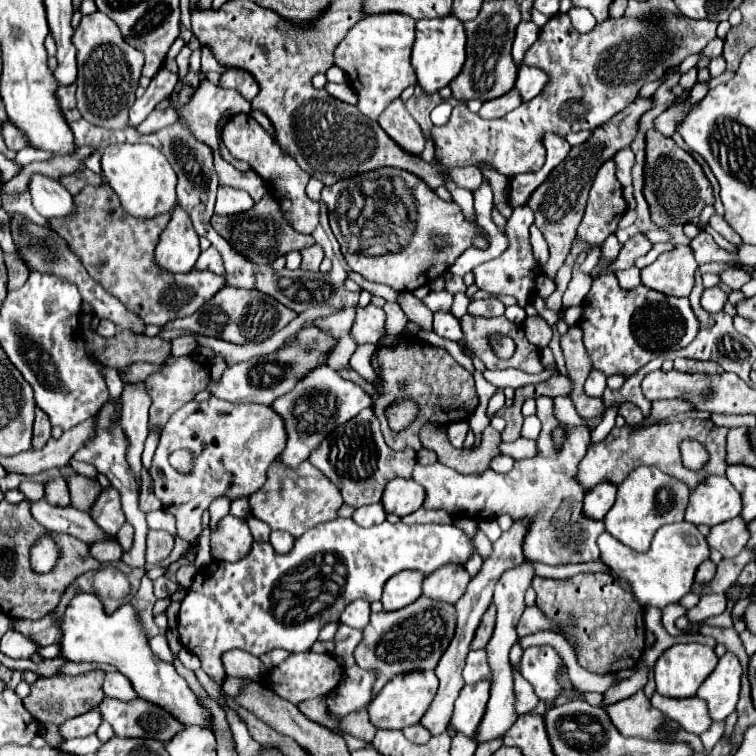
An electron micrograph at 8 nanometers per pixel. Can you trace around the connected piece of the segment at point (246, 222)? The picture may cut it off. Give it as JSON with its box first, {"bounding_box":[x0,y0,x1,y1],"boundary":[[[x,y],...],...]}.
{"bounding_box":[211,193,315,265],"boundary":[[[271,193],[265,195],[259,203],[255,203],[251,207],[251,211],[245,211],[239,215],[227,215],[227,217],[213,215],[211,225],[235,251],[239,251],[245,259],[249,259],[251,263],[257,263],[257,265],[263,265],[263,263],[269,265],[277,257],[287,255],[289,251],[299,251],[299,249],[315,243],[311,235],[303,235],[293,229],[293,225],[285,219],[277,199]]]}

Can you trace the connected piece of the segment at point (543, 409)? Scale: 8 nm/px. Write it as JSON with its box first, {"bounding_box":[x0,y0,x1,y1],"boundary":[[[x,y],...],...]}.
{"bounding_box":[413,397,605,565],"boundary":[[[551,397],[536,398],[536,416],[541,419],[543,429],[537,439],[539,455],[533,459],[515,461],[513,469],[507,475],[499,475],[495,471],[485,471],[483,475],[459,475],[449,467],[435,465],[415,465],[413,479],[425,487],[425,509],[443,509],[455,517],[472,517],[477,521],[490,518],[491,515],[509,513],[513,519],[529,517],[531,531],[523,543],[525,557],[545,565],[567,565],[567,563],[585,563],[599,561],[597,537],[605,531],[603,523],[593,523],[591,519],[583,519],[581,505],[583,493],[575,483],[571,483],[571,475],[575,475],[575,467],[579,459],[587,453],[589,431],[585,425],[579,427],[563,427],[565,439],[563,449],[555,447],[553,431],[561,427],[553,413]]]}

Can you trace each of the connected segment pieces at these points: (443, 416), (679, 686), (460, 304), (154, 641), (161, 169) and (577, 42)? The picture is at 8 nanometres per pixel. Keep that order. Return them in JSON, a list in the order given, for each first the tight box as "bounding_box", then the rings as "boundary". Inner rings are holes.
[{"bounding_box":[339,339,479,451],"boundary":[[[409,339],[409,345],[405,345],[405,347],[381,347],[381,349],[377,349],[375,357],[377,357],[377,363],[381,367],[377,385],[365,381],[351,367],[339,371],[339,375],[347,381],[361,385],[371,395],[373,411],[375,411],[377,419],[381,421],[381,433],[385,437],[385,443],[395,451],[401,451],[407,447],[419,451],[421,449],[419,431],[423,425],[427,425],[427,423],[449,425],[455,421],[469,419],[475,411],[475,407],[479,405],[473,376],[449,355],[449,351],[445,351],[441,347],[415,343],[413,339]],[[401,397],[409,397],[409,399],[415,399],[419,403],[419,419],[407,431],[393,433],[387,425],[387,417],[383,415],[383,409],[387,407],[387,403],[401,399]]]},{"bounding_box":[655,643,717,697],"boundary":[[[677,643],[655,661],[657,693],[665,697],[693,697],[705,677],[715,669],[717,655],[713,647],[695,647],[697,643]]]},{"bounding_box":[451,293,471,319],"boundary":[[[457,293],[454,295],[454,301],[451,308],[451,313],[460,319],[465,313],[467,313],[468,305],[471,299],[466,296],[465,293]]]},{"bounding_box":[149,635,173,661],"boundary":[[[155,635],[155,637],[151,637],[149,639],[149,645],[151,645],[151,649],[157,653],[157,657],[159,659],[165,659],[165,661],[173,661],[173,653],[169,651],[169,645],[167,645],[167,639],[165,639],[165,635]]]},{"bounding_box":[101,145,177,217],"boundary":[[[109,145],[101,153],[101,167],[107,183],[117,193],[123,209],[133,217],[155,217],[159,213],[169,213],[177,205],[175,185],[177,175],[173,167],[167,163],[165,155],[151,145]]]},{"bounding_box":[431,13,717,177],"boundary":[[[557,13],[557,15],[553,15],[551,19],[549,19],[549,23],[545,25],[545,27],[541,27],[541,33],[539,33],[539,39],[527,49],[527,53],[525,53],[525,59],[523,59],[523,65],[533,65],[533,67],[543,67],[543,71],[547,71],[547,73],[551,73],[551,83],[547,83],[547,87],[545,87],[545,91],[543,93],[539,93],[537,97],[533,97],[531,101],[525,101],[525,103],[521,103],[521,107],[519,109],[515,109],[515,111],[511,111],[511,113],[507,113],[505,117],[501,117],[501,119],[493,119],[493,121],[487,121],[487,119],[481,119],[479,115],[475,115],[475,113],[471,113],[469,109],[467,109],[467,105],[465,103],[459,103],[455,109],[453,109],[453,113],[451,113],[451,119],[449,119],[449,123],[447,125],[443,125],[443,127],[433,127],[431,129],[431,139],[433,139],[433,143],[435,143],[435,159],[439,159],[439,163],[441,165],[445,165],[445,167],[469,167],[469,165],[487,165],[487,167],[491,167],[491,169],[495,169],[497,173],[501,173],[501,175],[505,175],[505,177],[515,177],[515,175],[519,175],[519,173],[533,173],[533,171],[539,171],[541,169],[541,165],[545,163],[545,151],[543,151],[543,143],[541,143],[541,137],[543,137],[543,133],[547,133],[547,131],[551,131],[551,133],[559,133],[561,137],[565,137],[569,131],[591,131],[591,129],[595,129],[595,127],[599,127],[599,125],[603,125],[603,123],[607,123],[613,115],[617,115],[619,111],[623,111],[623,107],[627,107],[627,103],[633,103],[633,99],[637,97],[637,93],[639,93],[639,89],[645,85],[645,83],[649,83],[649,81],[657,81],[667,69],[671,69],[671,67],[675,67],[675,65],[679,65],[687,55],[693,55],[693,53],[699,53],[699,51],[703,51],[703,47],[711,41],[711,39],[715,39],[715,29],[717,29],[717,23],[711,23],[711,21],[695,21],[695,19],[689,19],[689,17],[685,17],[685,15],[681,15],[681,13],[651,13],[651,15],[643,15],[643,17],[621,17],[621,19],[607,19],[605,23],[601,23],[601,25],[595,25],[589,33],[579,33],[573,25],[571,25],[571,19],[565,15],[565,13]],[[655,35],[657,35],[657,43],[659,43],[659,49],[661,49],[661,57],[655,57]]]}]

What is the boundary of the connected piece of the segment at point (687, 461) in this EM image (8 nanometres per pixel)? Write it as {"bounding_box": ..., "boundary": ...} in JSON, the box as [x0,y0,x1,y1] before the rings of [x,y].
{"bounding_box":[679,439,708,471],"boundary":[[[685,439],[679,449],[681,449],[683,465],[689,467],[691,471],[699,471],[708,461],[708,452],[704,446],[699,443],[699,441],[695,441],[695,439]]]}

